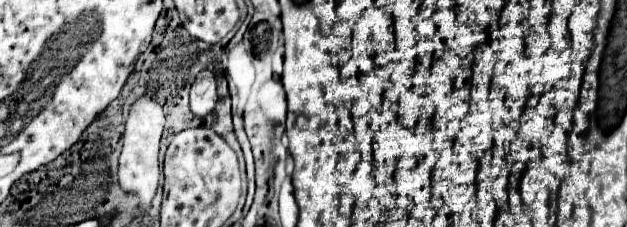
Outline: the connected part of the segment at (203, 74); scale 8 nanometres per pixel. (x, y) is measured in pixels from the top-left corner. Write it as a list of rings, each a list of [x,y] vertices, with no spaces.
[[[201,70],[191,86],[191,112],[197,118],[205,118],[215,110],[217,90],[215,76],[211,70]]]

